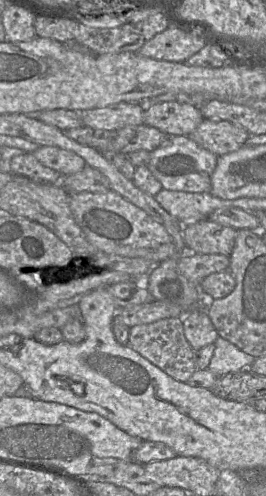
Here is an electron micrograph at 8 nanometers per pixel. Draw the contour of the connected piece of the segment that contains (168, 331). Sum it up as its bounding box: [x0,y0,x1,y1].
[128,317,197,383]

